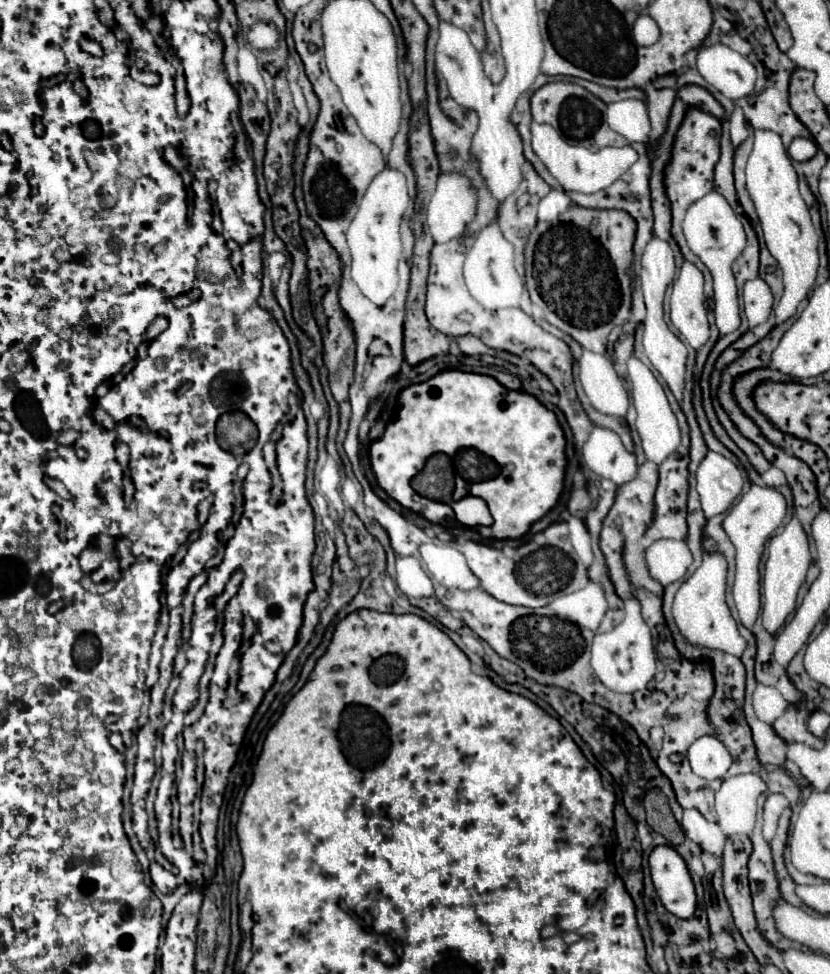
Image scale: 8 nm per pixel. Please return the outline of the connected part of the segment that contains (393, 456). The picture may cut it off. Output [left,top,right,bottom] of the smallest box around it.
[369,370,565,538]

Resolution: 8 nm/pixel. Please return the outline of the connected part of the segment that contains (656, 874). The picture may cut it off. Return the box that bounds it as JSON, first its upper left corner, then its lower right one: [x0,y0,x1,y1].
[649,846,697,918]

